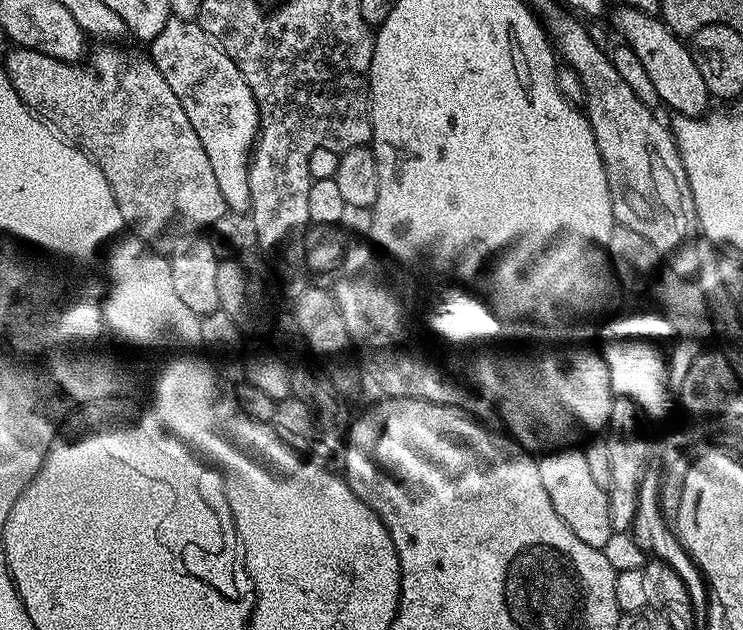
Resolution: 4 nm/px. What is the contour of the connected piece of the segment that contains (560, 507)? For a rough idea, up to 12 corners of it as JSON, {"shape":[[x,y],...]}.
{"shape":[[576,446],[536,465],[558,518],[586,546],[613,532],[605,485]]}

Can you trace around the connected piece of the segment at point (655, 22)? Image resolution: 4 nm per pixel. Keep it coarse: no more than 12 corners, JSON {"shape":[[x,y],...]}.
{"shape":[[617,6],[612,24],[638,54],[663,107],[709,111],[691,47],[659,15]]}

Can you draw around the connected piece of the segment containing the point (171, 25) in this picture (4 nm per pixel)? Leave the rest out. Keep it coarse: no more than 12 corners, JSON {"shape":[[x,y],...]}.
{"shape":[[196,20],[150,41],[228,212],[250,209],[260,115]]}

